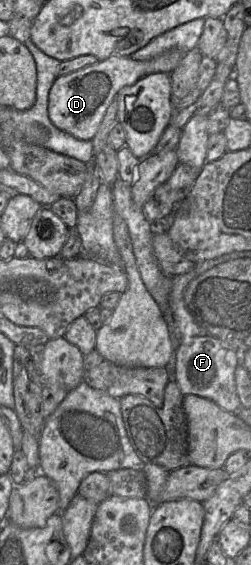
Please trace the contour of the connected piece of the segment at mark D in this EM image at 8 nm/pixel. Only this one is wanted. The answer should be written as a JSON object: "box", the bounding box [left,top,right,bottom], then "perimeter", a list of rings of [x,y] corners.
{"box":[49,49,185,141],"perimeter":[[[171,49],[143,61],[132,59],[130,56],[111,56],[71,73],[57,76],[49,92],[49,118],[58,129],[78,139],[92,141],[108,106],[124,87],[152,73],[170,74],[184,55],[185,53],[178,49]]]}

